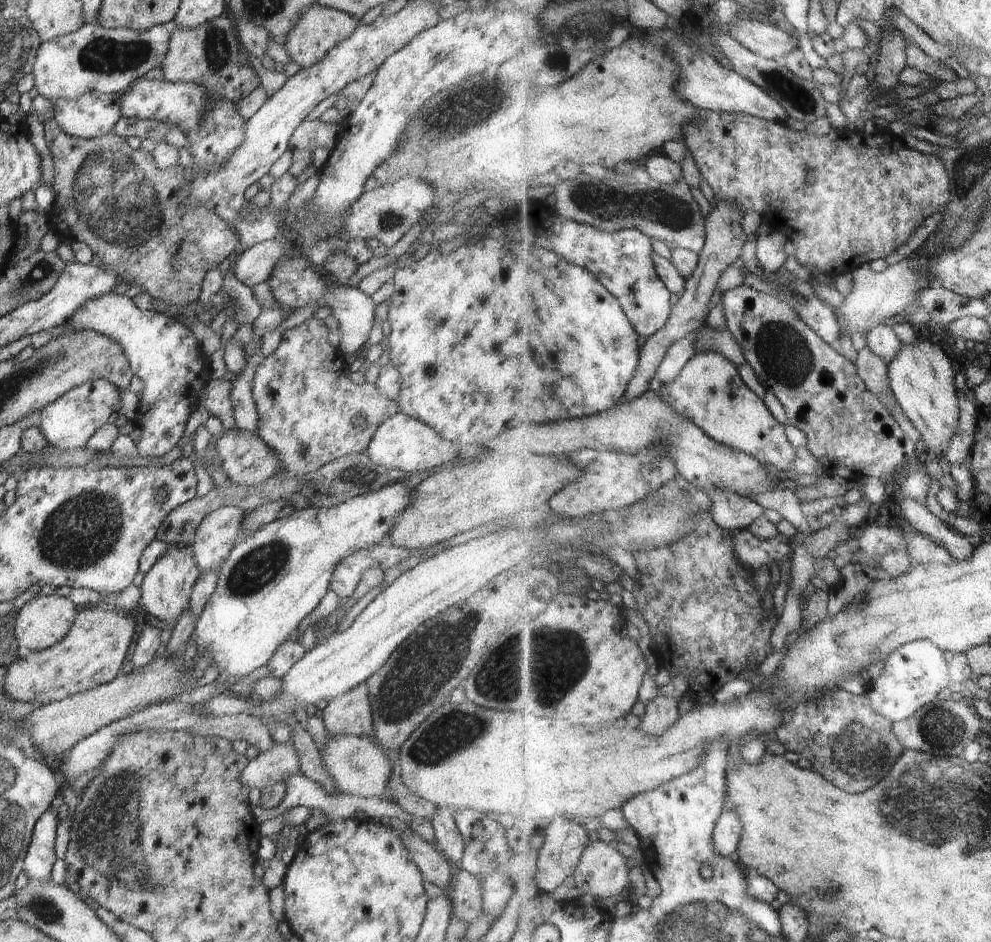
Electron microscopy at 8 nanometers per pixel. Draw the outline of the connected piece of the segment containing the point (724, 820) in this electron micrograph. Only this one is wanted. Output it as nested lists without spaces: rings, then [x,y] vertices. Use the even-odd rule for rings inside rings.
[[[728,806],[719,818],[714,838],[717,851],[727,857],[736,857],[743,839],[745,822],[736,809]]]

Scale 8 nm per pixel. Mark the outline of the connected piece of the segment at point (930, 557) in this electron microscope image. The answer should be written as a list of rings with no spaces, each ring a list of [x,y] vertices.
[[[900,525],[892,527],[903,530],[903,533],[909,540],[909,552],[918,564],[929,565],[934,561],[949,563],[954,560],[952,552],[943,544],[938,544],[931,536],[922,534],[918,531],[907,533],[905,528]]]

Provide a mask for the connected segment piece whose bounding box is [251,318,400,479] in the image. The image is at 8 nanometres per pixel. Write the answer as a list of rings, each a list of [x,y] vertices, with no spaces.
[[[308,319],[299,326],[295,326],[292,329],[286,330],[282,335],[278,348],[274,351],[274,354],[264,357],[264,360],[256,367],[255,375],[253,378],[252,394],[256,405],[256,410],[259,416],[259,425],[257,435],[268,445],[268,448],[279,458],[279,469],[277,470],[276,478],[280,474],[284,474],[286,478],[302,477],[304,478],[309,472],[318,470],[327,465],[329,462],[343,457],[350,453],[364,453],[372,435],[375,430],[386,420],[388,417],[393,417],[400,410],[400,406],[396,401],[390,400],[384,393],[374,384],[363,383],[362,385],[356,385],[353,383],[348,375],[348,366],[346,358],[340,352],[330,345],[328,341],[329,328],[324,324],[324,320]]]

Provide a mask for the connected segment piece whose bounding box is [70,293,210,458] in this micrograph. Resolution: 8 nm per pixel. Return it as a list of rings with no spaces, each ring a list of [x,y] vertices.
[[[108,293],[82,303],[71,316],[70,322],[77,331],[90,329],[118,341],[125,350],[133,374],[145,382],[145,389],[139,397],[135,424],[138,426],[135,435],[138,455],[142,457],[161,457],[170,452],[177,445],[182,436],[188,418],[198,406],[199,396],[205,390],[209,378],[208,357],[201,350],[200,342],[195,340],[194,334],[186,326],[164,313],[155,310],[145,311],[136,307],[131,298],[114,293]]]

